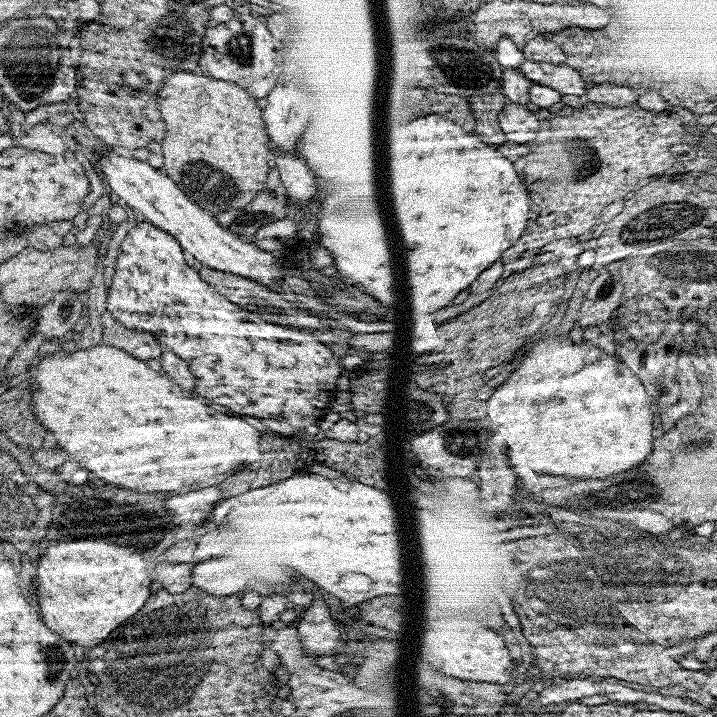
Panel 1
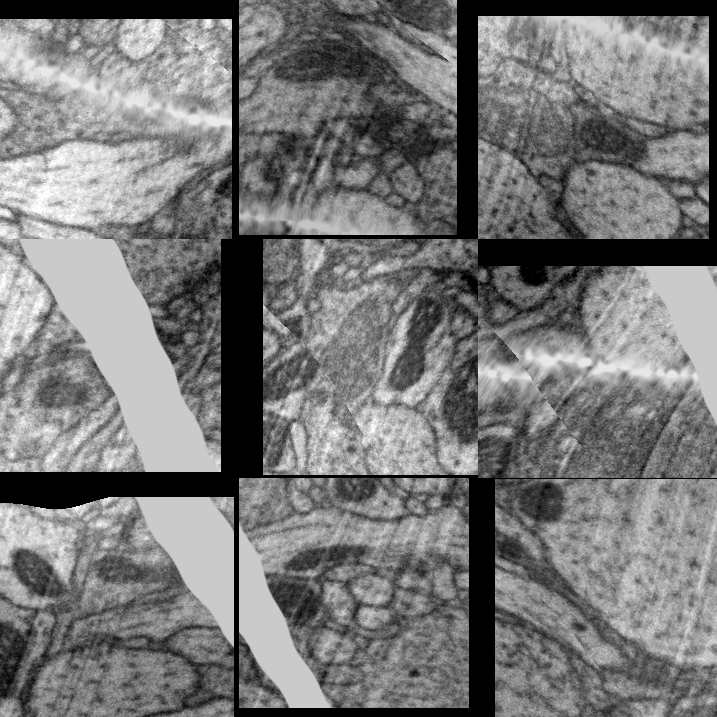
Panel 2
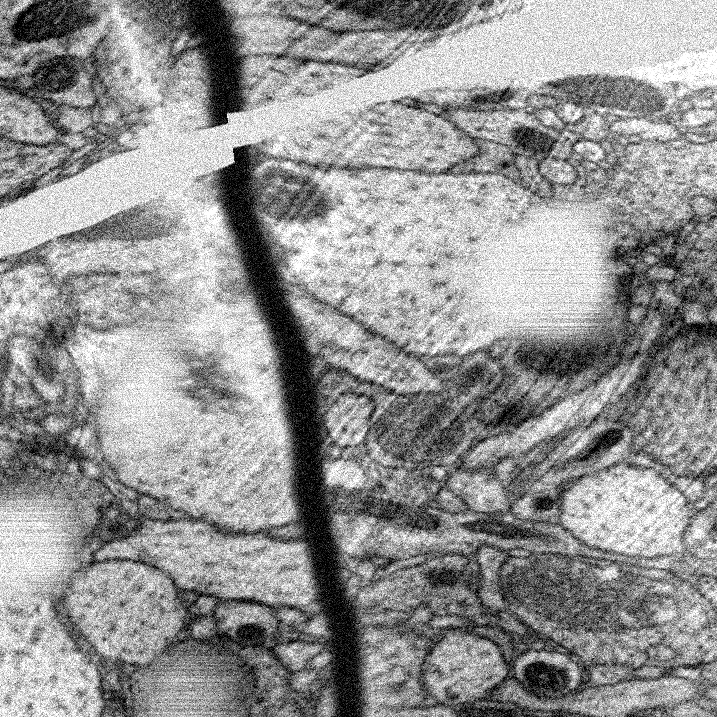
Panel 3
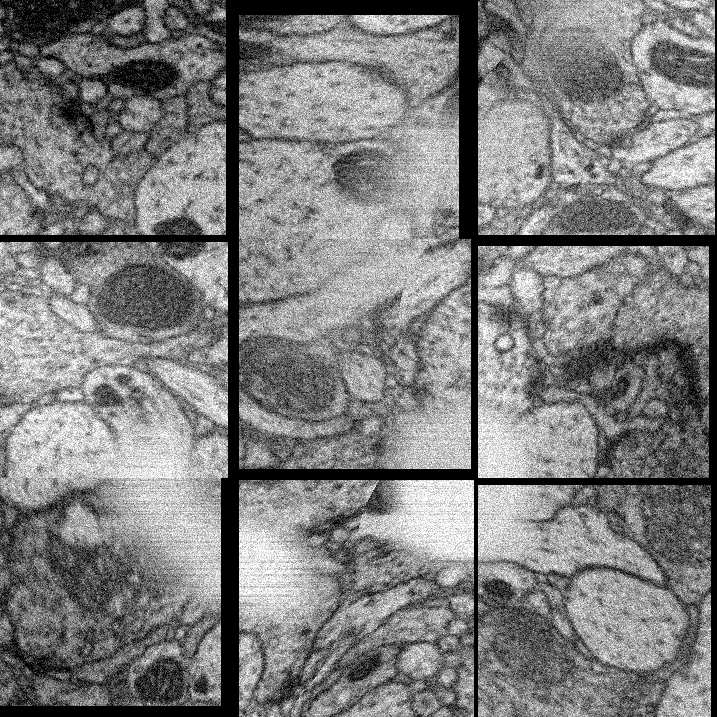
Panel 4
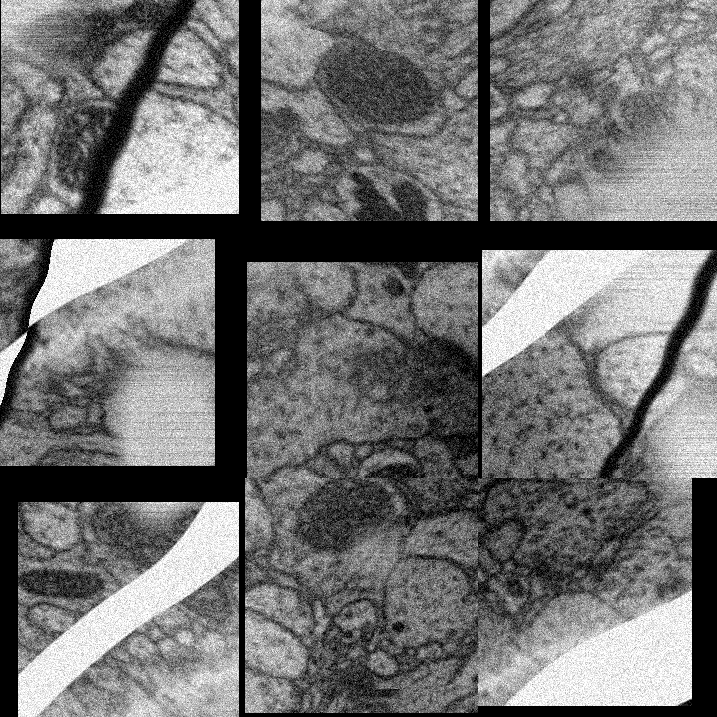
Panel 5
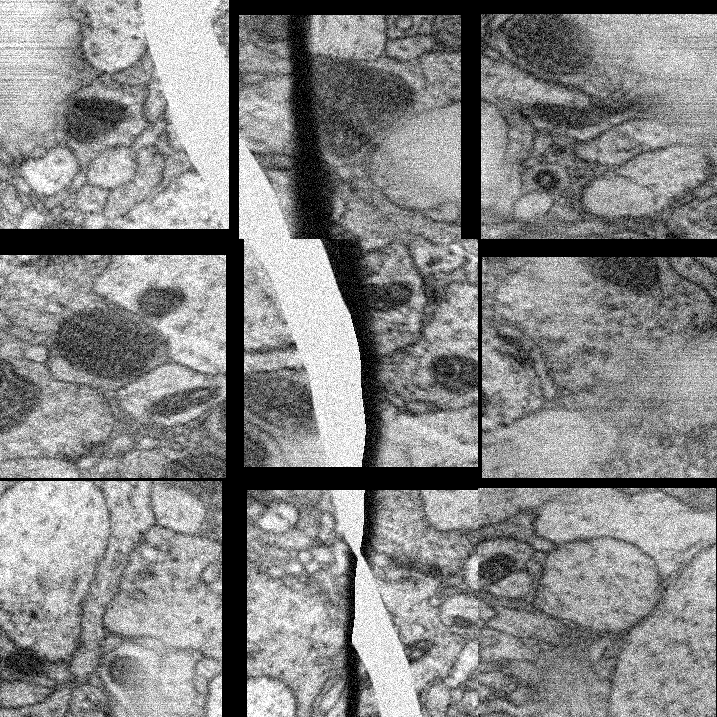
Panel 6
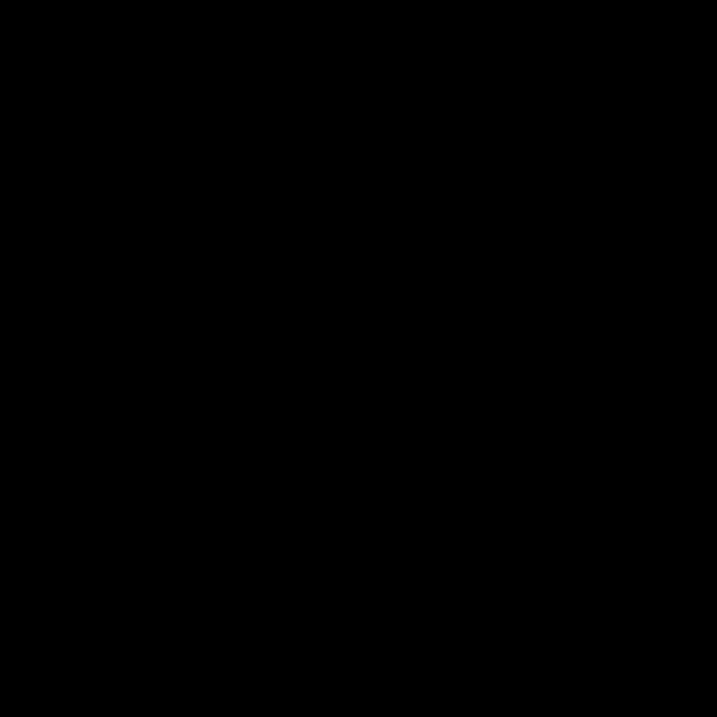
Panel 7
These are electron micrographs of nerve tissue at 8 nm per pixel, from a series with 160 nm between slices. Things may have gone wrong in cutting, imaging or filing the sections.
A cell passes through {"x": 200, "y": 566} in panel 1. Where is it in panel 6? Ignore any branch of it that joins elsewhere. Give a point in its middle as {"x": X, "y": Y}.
{"x": 478, "y": 566}

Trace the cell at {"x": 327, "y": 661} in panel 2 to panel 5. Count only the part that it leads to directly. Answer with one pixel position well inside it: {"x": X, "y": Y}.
{"x": 51, "y": 618}

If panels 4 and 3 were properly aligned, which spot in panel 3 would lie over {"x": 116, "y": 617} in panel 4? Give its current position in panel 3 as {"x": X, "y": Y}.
{"x": 602, "y": 626}

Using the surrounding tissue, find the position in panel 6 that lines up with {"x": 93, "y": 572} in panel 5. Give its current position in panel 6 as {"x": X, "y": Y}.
{"x": 81, "y": 94}

